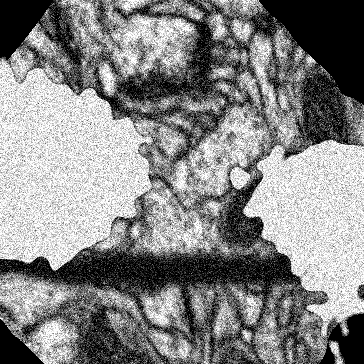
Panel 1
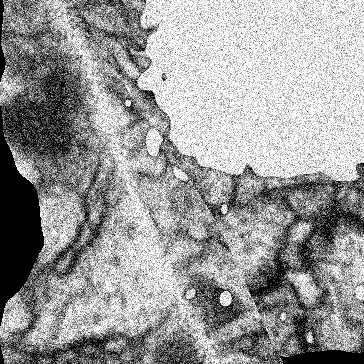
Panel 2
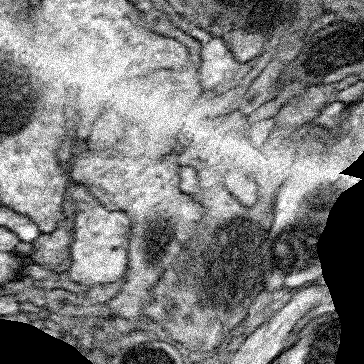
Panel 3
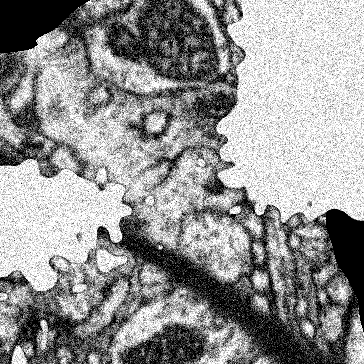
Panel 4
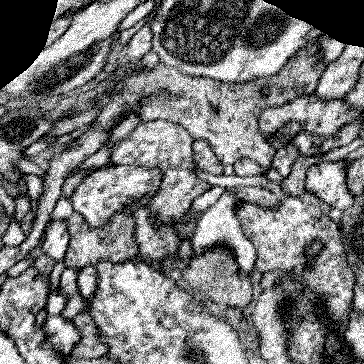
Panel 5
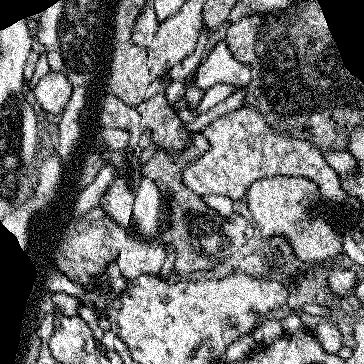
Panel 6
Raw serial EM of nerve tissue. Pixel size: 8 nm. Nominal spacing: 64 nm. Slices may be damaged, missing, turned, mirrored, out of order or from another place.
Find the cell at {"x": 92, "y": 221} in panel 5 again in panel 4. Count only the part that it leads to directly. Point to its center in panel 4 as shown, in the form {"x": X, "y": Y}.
{"x": 218, "y": 249}

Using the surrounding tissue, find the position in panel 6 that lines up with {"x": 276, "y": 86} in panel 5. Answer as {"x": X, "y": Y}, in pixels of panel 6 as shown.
{"x": 132, "y": 5}

